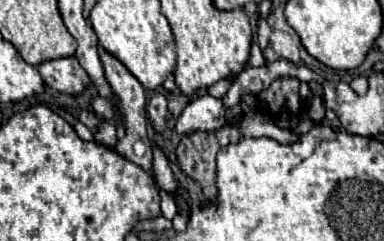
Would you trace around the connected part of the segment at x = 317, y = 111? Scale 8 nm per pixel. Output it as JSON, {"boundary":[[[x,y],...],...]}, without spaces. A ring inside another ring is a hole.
{"boundary":[[[315,96],[315,98],[309,102],[307,112],[309,112],[309,118],[311,118],[313,122],[323,122],[323,120],[325,120],[325,108],[323,108],[323,102],[321,102],[319,96]]]}

